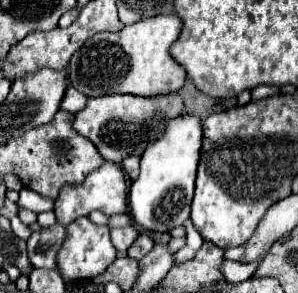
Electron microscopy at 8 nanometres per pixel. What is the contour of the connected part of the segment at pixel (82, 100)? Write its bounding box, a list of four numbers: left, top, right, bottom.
[62,85,88,113]

